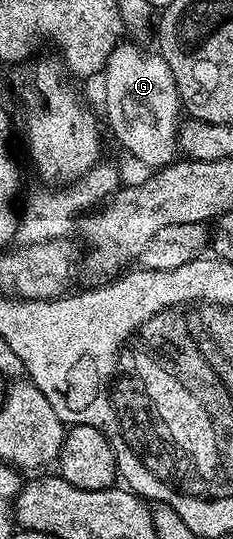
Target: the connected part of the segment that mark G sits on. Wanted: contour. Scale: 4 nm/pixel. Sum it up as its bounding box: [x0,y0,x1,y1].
[103,42,183,170]

